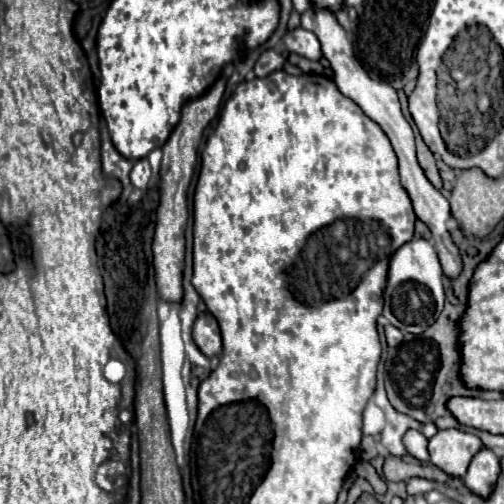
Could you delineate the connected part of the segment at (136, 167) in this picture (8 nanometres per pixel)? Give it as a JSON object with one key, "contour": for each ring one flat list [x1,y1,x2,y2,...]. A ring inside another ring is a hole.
{"contour":[[141,158,133,164,133,170,131,170,131,182,135,188,139,190,145,190,147,188,147,182,151,178,151,166,149,166,149,160,147,158]]}

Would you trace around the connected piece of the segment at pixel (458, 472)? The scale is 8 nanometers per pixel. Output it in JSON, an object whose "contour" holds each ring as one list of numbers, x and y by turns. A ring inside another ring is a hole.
{"contour":[[439,430,429,440,431,462,441,468,445,474,463,478,471,458,483,448,481,440,475,434,461,430]]}

